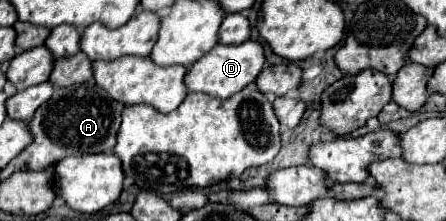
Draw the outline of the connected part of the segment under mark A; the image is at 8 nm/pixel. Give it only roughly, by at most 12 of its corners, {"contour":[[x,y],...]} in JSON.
{"contour":[[94,81],[56,89],[28,121],[20,171],[112,153],[124,105]]}

